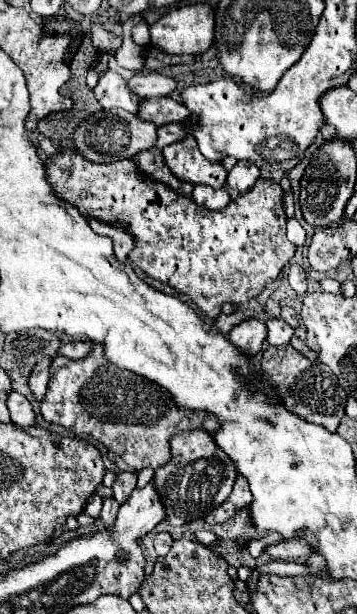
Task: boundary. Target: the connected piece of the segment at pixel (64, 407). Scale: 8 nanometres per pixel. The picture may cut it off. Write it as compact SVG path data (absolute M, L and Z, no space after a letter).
M95 344L83 360L55 356L41 414L47 422L61 424L69 430L77 428L75 434L81 438L95 438L107 450L121 456L133 472L165 466L171 458L169 440L173 434L197 428L217 432L221 426L211 412L185 410L159 384L111 364L105 358L103 344Z

